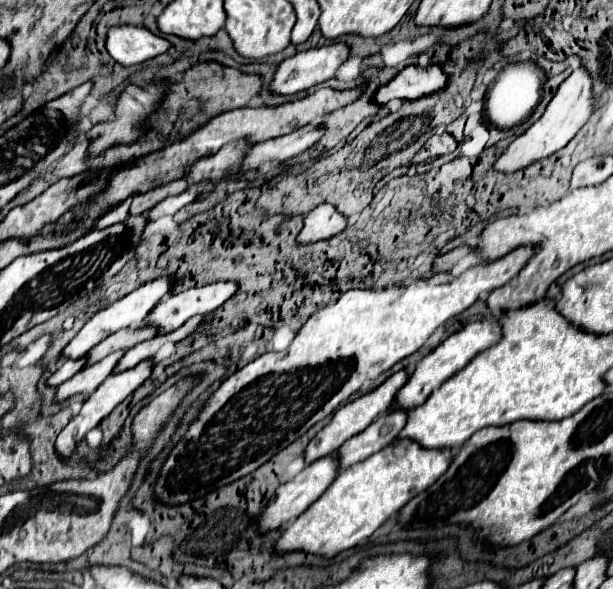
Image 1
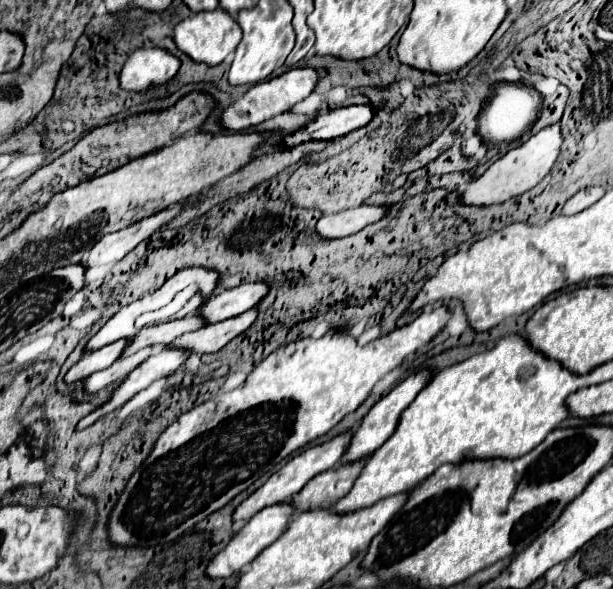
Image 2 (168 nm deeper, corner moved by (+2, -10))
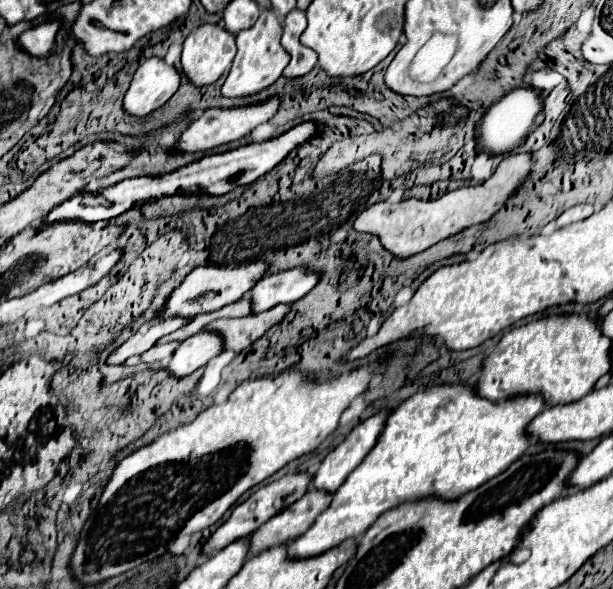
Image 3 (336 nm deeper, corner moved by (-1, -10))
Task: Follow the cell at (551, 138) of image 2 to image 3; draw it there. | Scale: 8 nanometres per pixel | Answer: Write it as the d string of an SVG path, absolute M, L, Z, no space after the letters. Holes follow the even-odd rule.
M516 154L508 156L500 162L492 178L488 178L484 184L478 186L466 186L452 192L446 192L438 200L404 200L398 204L392 202L378 202L358 214L354 220L356 230L364 230L368 234L376 234L382 242L382 246L398 260L406 260L414 254L420 254L434 246L440 240L446 240L464 228L482 224L492 218L494 212L498 212L508 196L518 188L518 184L528 176L530 170L530 154Z

